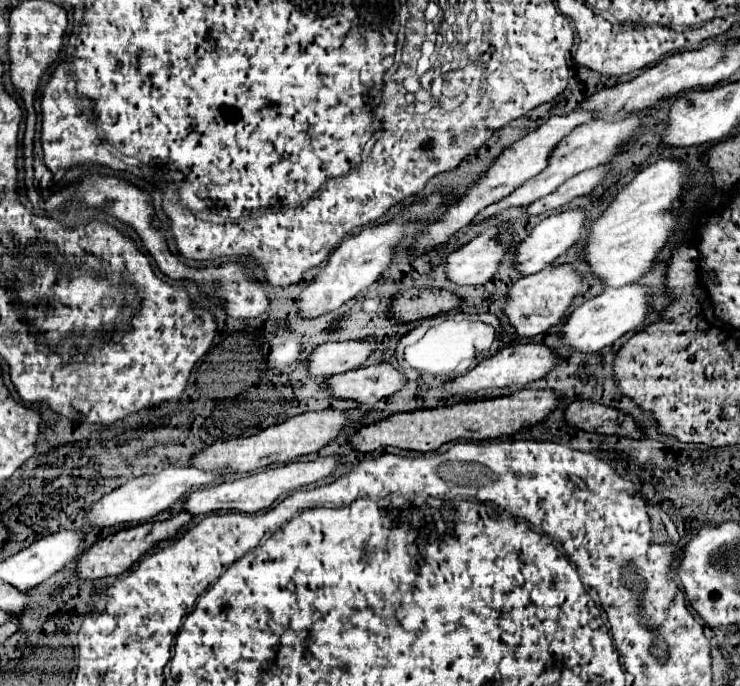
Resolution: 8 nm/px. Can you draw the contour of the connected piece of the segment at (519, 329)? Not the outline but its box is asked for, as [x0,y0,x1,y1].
[501,266,583,338]

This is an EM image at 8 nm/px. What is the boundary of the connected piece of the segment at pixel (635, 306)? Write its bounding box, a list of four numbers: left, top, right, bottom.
[559,284,649,354]

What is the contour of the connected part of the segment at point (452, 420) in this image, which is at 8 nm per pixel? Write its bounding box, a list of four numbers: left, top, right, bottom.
[347,390,559,452]

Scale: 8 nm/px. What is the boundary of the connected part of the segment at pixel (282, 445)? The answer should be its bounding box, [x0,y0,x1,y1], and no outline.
[191,410,365,472]

